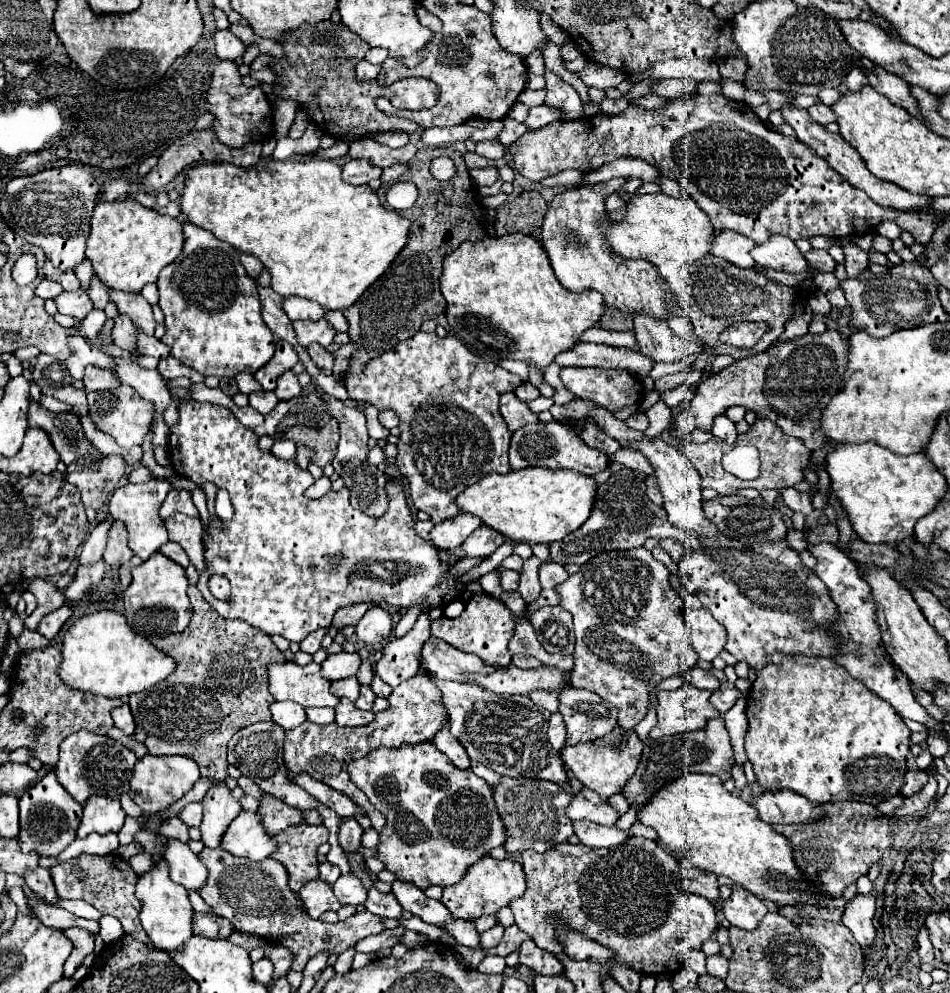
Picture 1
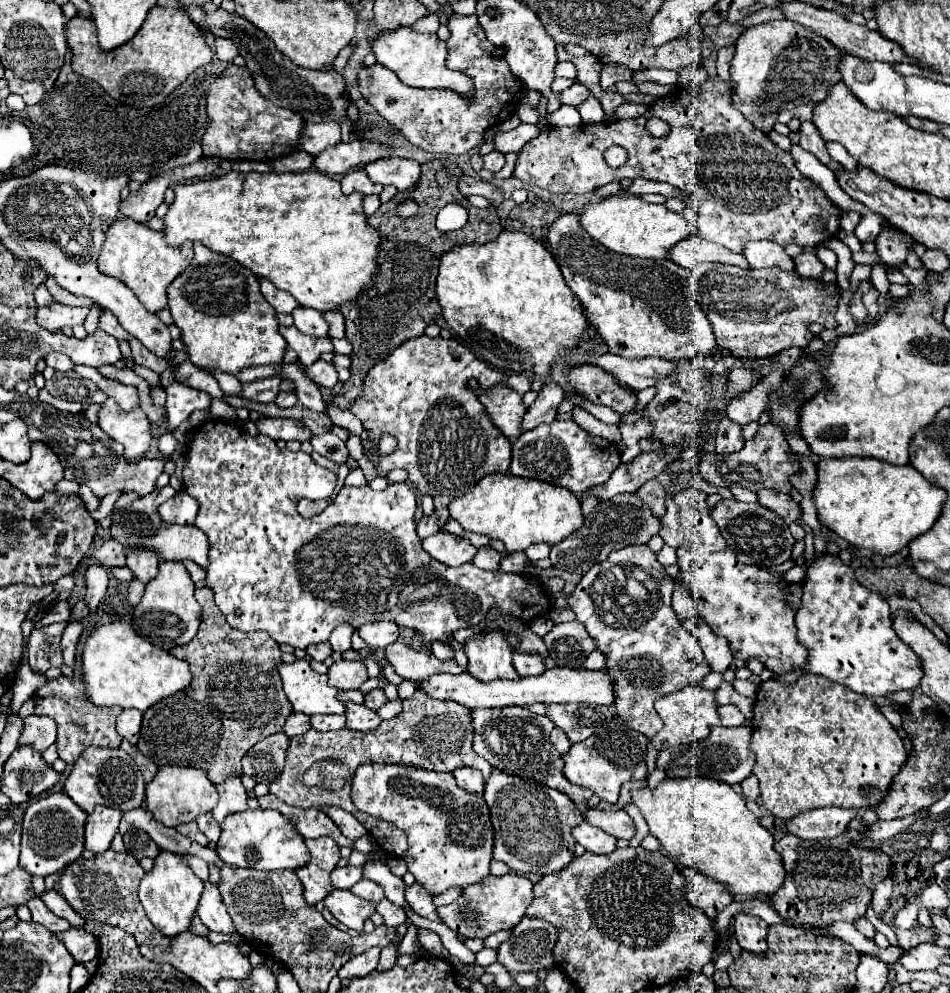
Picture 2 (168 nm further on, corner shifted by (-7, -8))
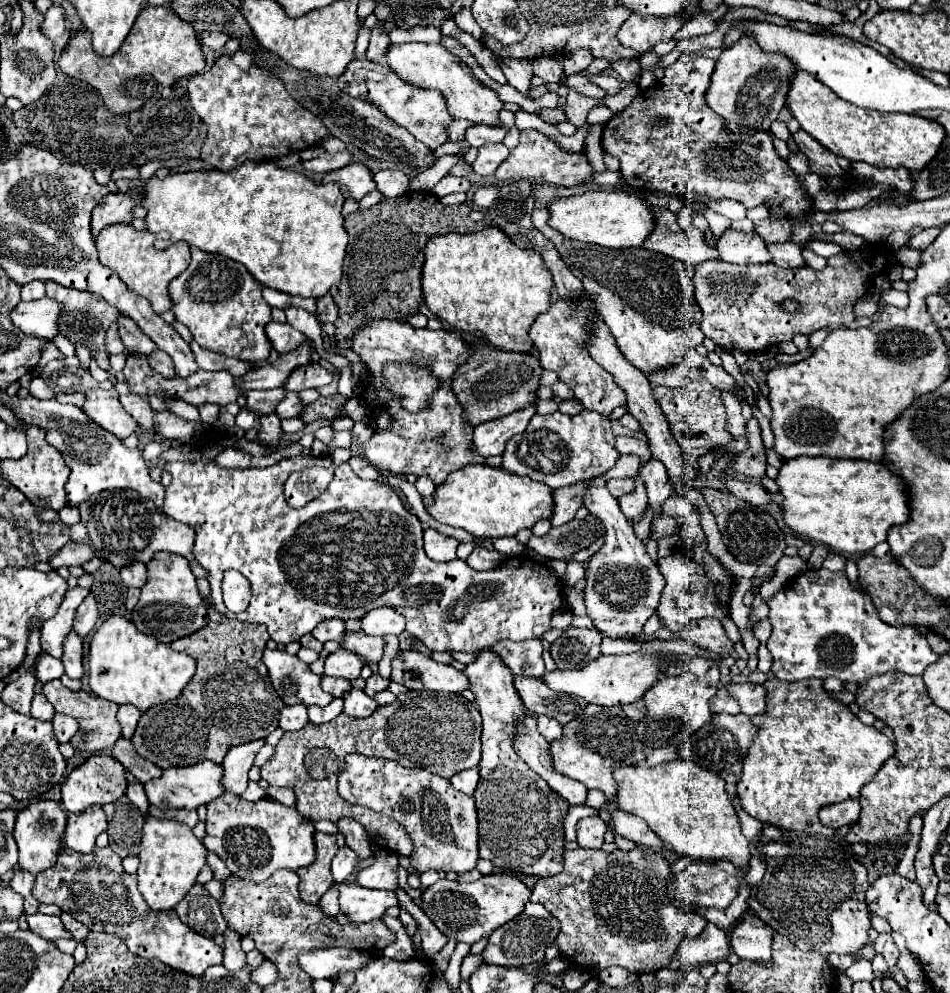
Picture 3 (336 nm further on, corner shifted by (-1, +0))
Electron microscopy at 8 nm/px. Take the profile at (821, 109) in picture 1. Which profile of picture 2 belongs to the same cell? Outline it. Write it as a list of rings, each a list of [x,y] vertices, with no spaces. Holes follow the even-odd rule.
[[[803,121],[801,123],[801,141],[799,145],[813,153],[821,163],[825,163],[829,169],[839,169],[841,165],[837,161],[833,161],[829,155],[827,155],[827,149],[825,149],[825,143],[821,139],[821,135],[817,135],[817,127],[813,127],[811,121]]]

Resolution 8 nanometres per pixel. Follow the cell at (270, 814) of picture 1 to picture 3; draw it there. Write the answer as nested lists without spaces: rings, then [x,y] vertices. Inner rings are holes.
[[[269,787],[267,791],[267,797],[283,803],[283,805],[295,805],[295,791],[291,791],[289,787],[283,787],[283,789],[277,789],[277,787]]]

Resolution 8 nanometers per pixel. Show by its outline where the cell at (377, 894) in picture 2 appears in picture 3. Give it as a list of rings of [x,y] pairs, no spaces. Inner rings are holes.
[[[375,847],[373,851],[373,863],[359,871],[357,883],[367,889],[387,889],[395,891],[397,887],[397,855],[393,851],[387,851],[383,847]]]

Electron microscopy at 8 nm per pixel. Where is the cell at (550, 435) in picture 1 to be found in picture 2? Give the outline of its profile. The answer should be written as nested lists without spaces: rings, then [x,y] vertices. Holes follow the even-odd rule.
[[[567,419],[525,431],[521,439],[513,443],[513,461],[509,473],[517,477],[531,477],[553,485],[561,485],[581,495],[589,487],[605,483],[619,463],[621,457],[613,443],[593,437],[591,433],[581,429],[575,421]]]

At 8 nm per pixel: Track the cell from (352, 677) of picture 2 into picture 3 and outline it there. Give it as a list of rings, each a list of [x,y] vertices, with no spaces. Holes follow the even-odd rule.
[[[339,649],[335,653],[329,653],[329,657],[325,659],[325,675],[331,677],[345,677],[345,679],[357,679],[361,675],[363,669],[363,661],[345,649]]]

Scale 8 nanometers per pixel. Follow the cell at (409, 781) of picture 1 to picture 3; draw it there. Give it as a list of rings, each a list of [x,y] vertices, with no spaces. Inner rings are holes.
[[[359,753],[345,757],[345,769],[337,777],[337,791],[339,795],[355,805],[363,805],[367,809],[375,809],[387,817],[393,817],[397,823],[401,823],[407,833],[411,835],[411,841],[415,845],[411,855],[411,867],[417,873],[423,873],[427,869],[435,871],[455,871],[455,873],[467,873],[475,869],[479,861],[477,853],[477,809],[473,797],[467,797],[451,787],[451,783],[439,775],[431,775],[425,769],[407,769],[399,765],[397,761],[377,759],[377,757],[365,757]]]

